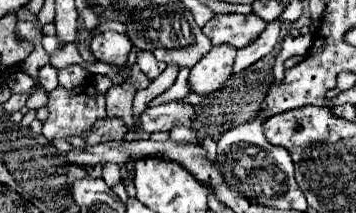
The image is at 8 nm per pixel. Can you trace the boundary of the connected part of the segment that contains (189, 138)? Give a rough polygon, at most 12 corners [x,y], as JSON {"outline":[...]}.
{"outline":[[173,126],[169,136],[175,142],[197,142],[187,126]]}

